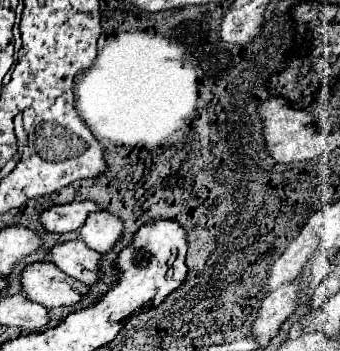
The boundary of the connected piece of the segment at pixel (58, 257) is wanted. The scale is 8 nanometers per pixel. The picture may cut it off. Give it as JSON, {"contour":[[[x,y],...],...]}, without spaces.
{"contour":[[[73,240],[73,242],[65,242],[59,244],[51,250],[53,262],[59,270],[63,270],[65,274],[85,282],[85,284],[97,284],[99,282],[99,262],[101,262],[101,254],[87,248],[87,244],[83,244],[81,240]]]}

